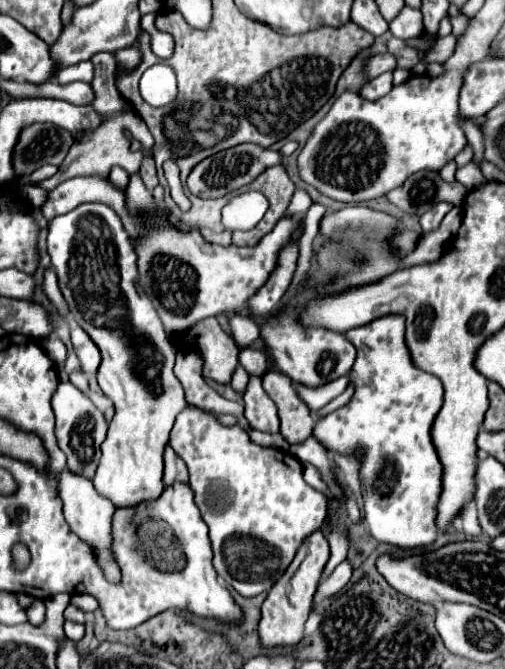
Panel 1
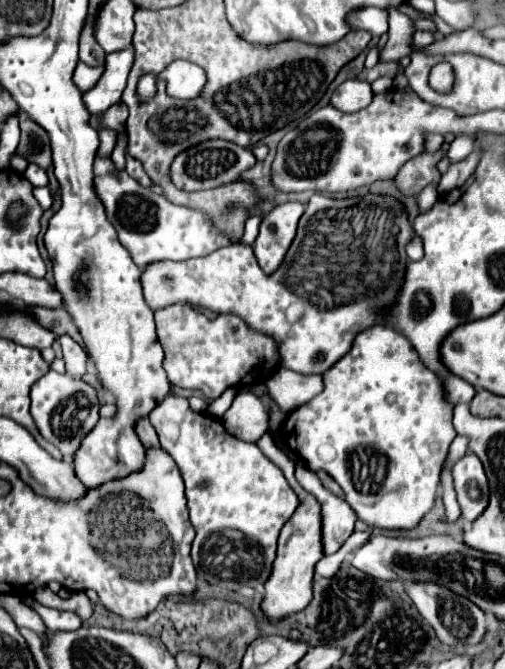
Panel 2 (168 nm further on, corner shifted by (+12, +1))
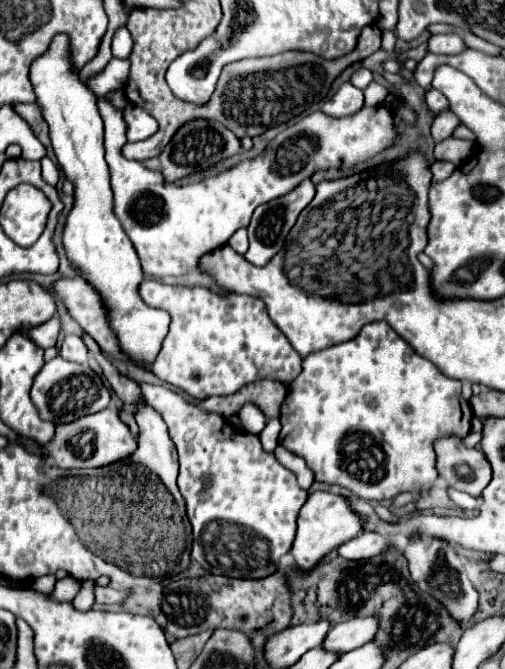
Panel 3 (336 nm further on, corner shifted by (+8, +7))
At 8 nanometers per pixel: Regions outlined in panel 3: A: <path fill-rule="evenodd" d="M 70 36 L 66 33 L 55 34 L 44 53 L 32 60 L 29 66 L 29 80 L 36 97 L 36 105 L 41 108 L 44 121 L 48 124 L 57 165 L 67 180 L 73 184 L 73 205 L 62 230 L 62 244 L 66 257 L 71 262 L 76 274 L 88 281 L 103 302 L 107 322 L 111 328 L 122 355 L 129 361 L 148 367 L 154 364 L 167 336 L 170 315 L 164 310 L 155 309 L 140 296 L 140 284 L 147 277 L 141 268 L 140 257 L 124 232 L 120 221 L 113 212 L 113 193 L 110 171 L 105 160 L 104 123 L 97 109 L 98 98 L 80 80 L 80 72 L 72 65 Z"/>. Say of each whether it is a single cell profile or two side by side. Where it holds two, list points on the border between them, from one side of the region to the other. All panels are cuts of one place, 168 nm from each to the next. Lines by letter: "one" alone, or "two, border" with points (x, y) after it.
A: one

